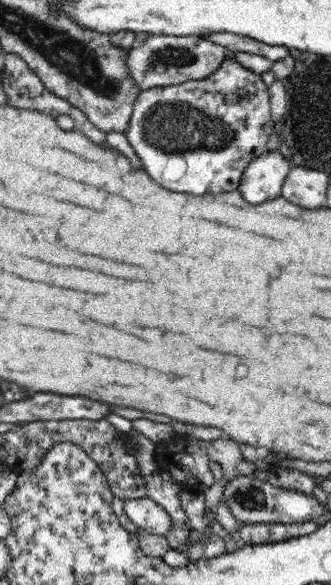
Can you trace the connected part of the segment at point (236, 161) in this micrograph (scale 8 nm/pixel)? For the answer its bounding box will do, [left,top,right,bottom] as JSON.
[124,58,274,195]

